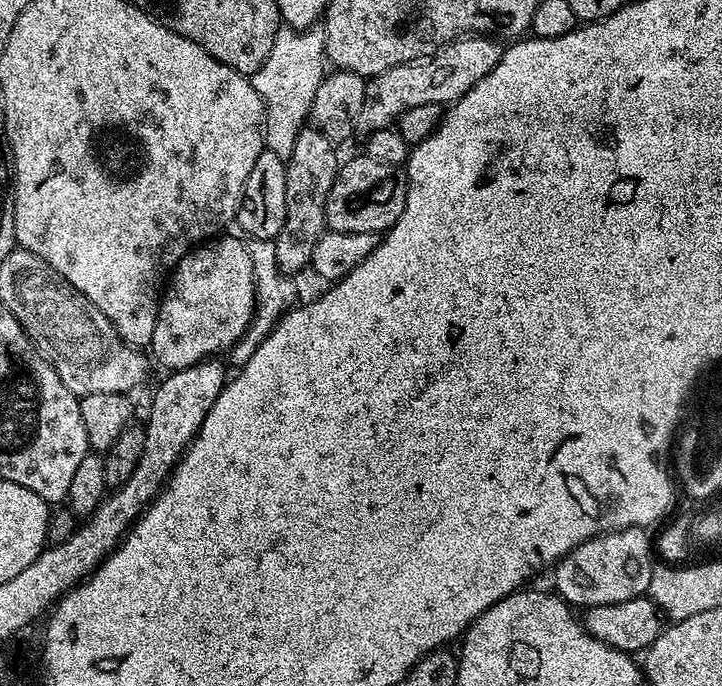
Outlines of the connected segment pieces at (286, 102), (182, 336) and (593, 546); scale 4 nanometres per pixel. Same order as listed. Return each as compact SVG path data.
M282 26L274 38L274 46L266 62L250 79L254 90L264 103L266 131L264 142L267 151L278 154L278 158L287 161L294 150L296 136L305 127L312 111L314 94L318 94L318 86L326 75L326 53L324 51L323 27L289 28Z
M228 235L213 238L184 255L176 263L163 289L158 318L154 322L154 338L150 352L165 364L165 369L194 366L203 360L219 357L219 352L227 353L243 338L251 324L255 314L254 267L251 266L247 243L239 235Z
M623 528L582 542L554 566L556 595L576 610L626 602L645 595L654 567L654 544L648 541L648 534L642 528Z

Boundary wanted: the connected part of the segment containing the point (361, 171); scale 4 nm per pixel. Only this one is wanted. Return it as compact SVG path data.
M357 154L353 160L345 159L340 165L340 173L334 178L334 186L330 186L330 194L326 198L324 223L334 232L383 234L398 222L406 206L407 189L408 178L401 169Z

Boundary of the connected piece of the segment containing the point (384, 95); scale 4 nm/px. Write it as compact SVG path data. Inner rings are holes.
M473 34L471 36L462 36L458 40L452 40L445 48L439 48L433 56L424 56L421 60L411 60L405 64L394 66L382 74L371 77L366 83L366 98L360 111L359 127L364 130L374 128L390 128L395 125L396 119L403 112L410 110L414 106L426 106L427 104L439 104L441 106L451 105L460 100L469 92L502 58L505 45L499 39L493 38L488 34Z

